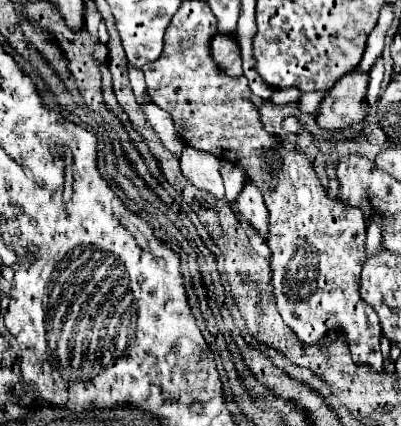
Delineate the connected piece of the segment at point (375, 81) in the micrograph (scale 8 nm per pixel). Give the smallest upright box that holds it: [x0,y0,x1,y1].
[367,59,383,103]

